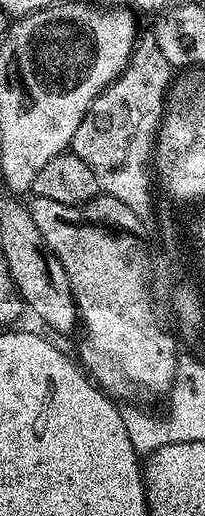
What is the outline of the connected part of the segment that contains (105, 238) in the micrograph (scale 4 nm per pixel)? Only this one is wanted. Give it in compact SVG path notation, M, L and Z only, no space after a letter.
M33 197L31 203L33 205L28 206L31 219L35 221L35 227L39 227L45 246L57 256L59 263L63 263L63 271L67 271L80 324L85 324L85 333L89 336L81 341L79 361L84 372L98 389L114 399L133 397L140 389L168 394L177 374L179 342L172 332L161 333L161 329L157 329L157 321L153 321L153 309L149 309L149 297L145 297L145 285L141 285L137 261L133 261L133 253L129 253L129 249L137 249L137 245L133 245L129 237L117 237L117 233L109 233L109 229L97 229L97 223L106 222L106 216L101 216L101 209L86 212L80 205L55 203L55 199L42 197Z

